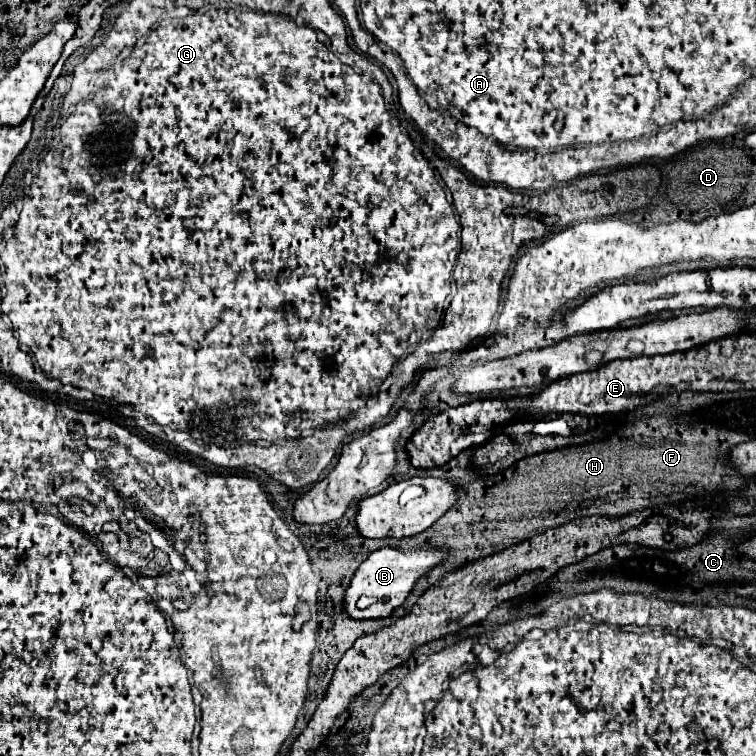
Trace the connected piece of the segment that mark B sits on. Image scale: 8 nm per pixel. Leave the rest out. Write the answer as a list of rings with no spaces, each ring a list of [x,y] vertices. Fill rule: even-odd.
[[[384,547],[384,549],[378,549],[374,553],[370,553],[370,557],[366,561],[360,563],[360,567],[356,569],[346,593],[344,593],[344,613],[350,617],[350,619],[356,619],[356,621],[364,621],[364,619],[384,619],[388,617],[396,607],[400,607],[406,597],[410,595],[412,587],[424,579],[428,575],[428,571],[440,563],[442,559],[448,557],[448,551],[442,551],[442,549],[422,549],[422,551],[398,551],[398,549],[390,549],[390,547]],[[360,597],[376,597],[378,601],[374,605],[370,605],[368,609],[358,609],[358,599]]]

